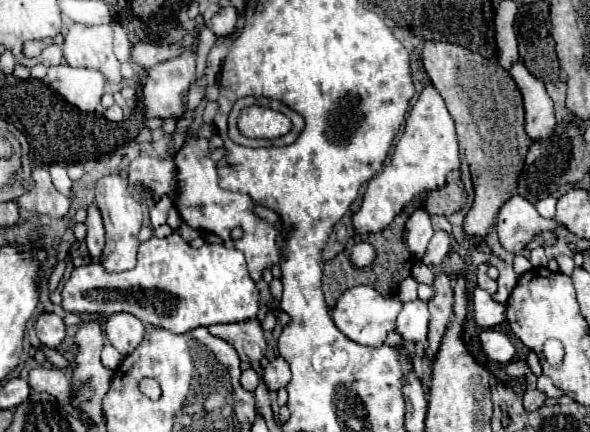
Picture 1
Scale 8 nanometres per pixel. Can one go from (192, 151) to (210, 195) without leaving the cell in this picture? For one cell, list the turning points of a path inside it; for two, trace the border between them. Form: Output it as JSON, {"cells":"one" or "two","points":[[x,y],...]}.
{"cells":"one","points":[[200,173]]}

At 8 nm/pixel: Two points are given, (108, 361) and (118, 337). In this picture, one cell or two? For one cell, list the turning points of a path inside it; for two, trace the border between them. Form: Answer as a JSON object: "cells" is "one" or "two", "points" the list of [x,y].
{"cells":"two","points":[[106,342],[112,344],[112,346],[114,346],[114,348],[116,348],[118,352],[121,352],[122,356],[125,357]]}

